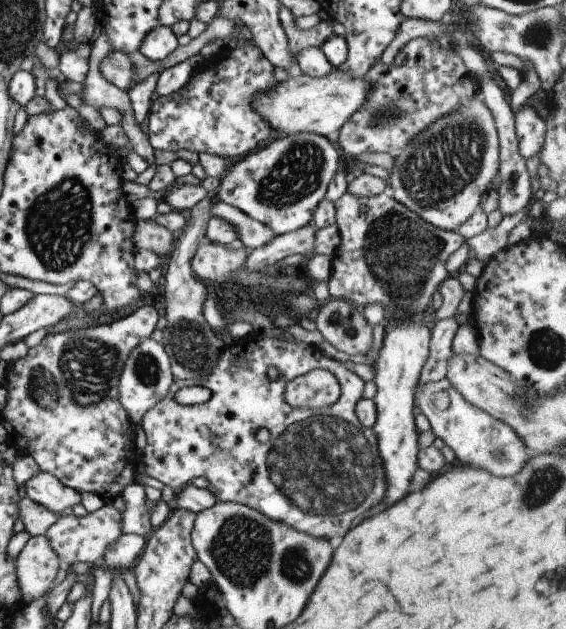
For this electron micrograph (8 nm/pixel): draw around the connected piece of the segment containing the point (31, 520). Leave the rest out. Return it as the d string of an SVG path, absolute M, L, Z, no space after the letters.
M24 496L23 499L19 500L19 518L25 525L25 531L30 536L45 535L47 530L52 525L55 525L59 519L63 516L72 514L72 507L67 507L61 515L55 513L55 511L49 511L47 507L39 503L35 503L29 497Z

